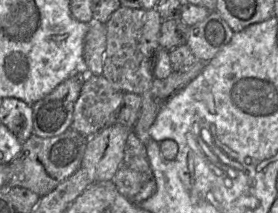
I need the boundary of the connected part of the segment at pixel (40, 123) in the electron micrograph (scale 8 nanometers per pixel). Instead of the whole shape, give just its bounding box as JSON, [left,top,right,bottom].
[31,74,86,138]

